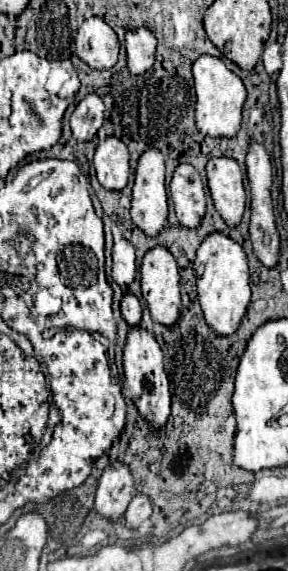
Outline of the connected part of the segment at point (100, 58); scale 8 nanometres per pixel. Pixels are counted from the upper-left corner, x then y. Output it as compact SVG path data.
M88 18L76 34L76 54L94 70L108 70L118 60L116 32L100 18Z

